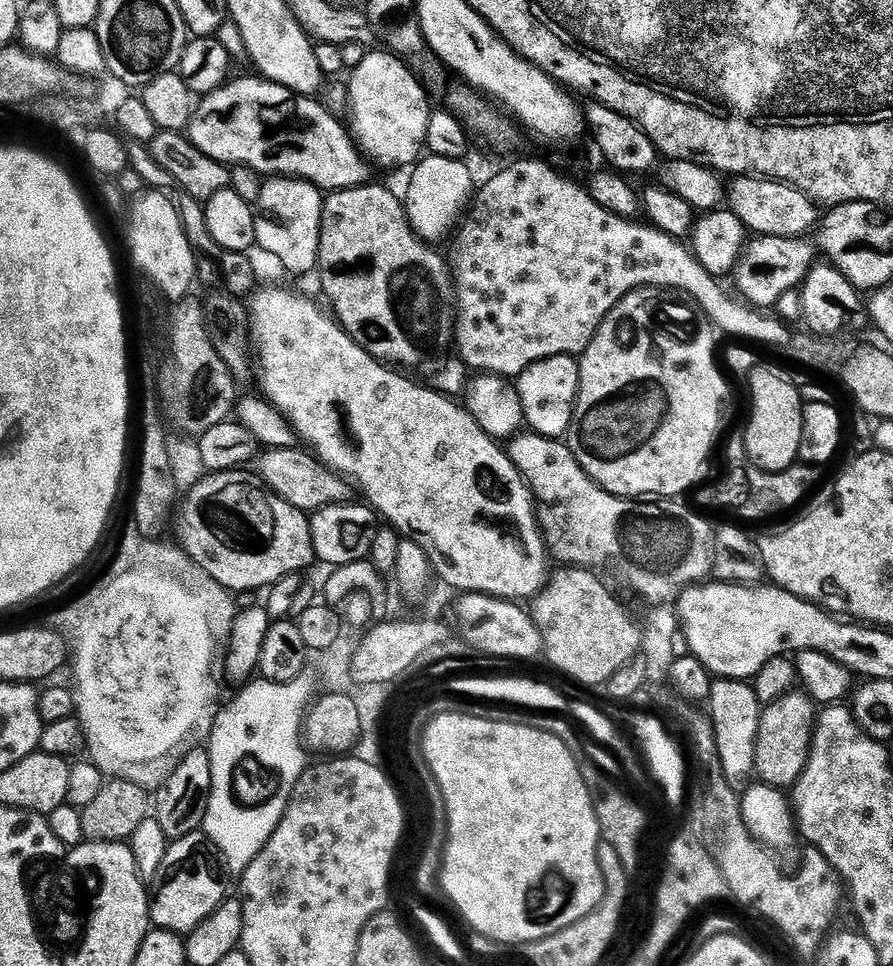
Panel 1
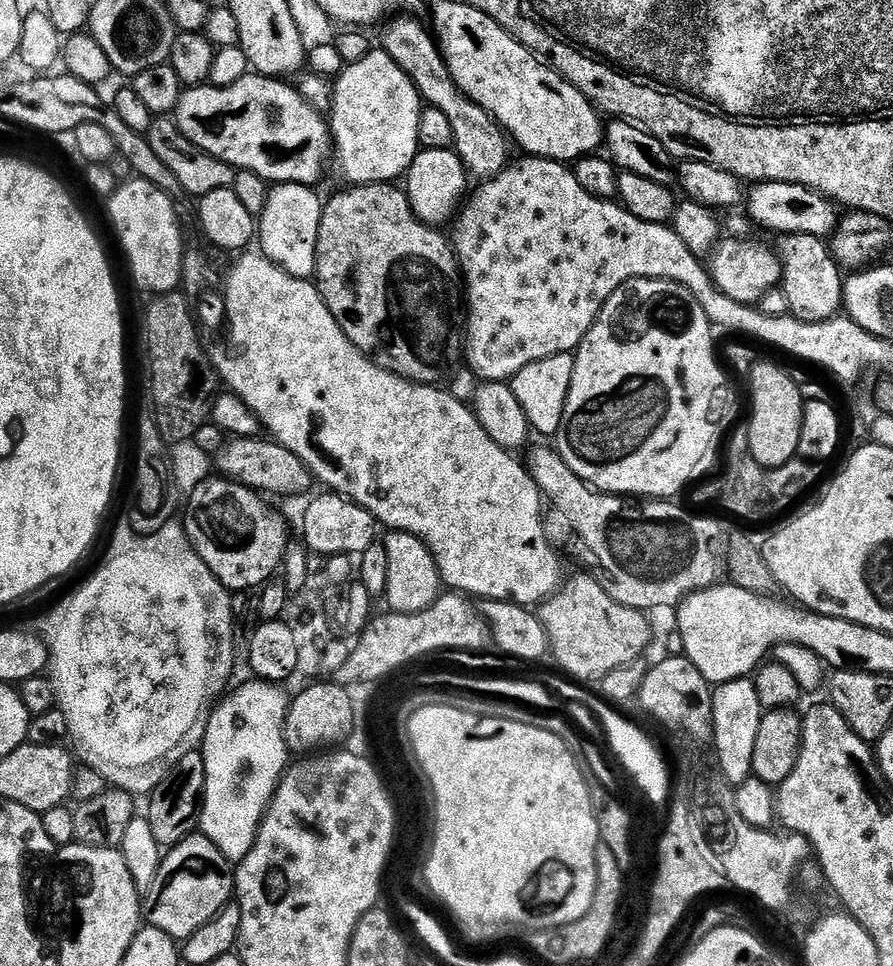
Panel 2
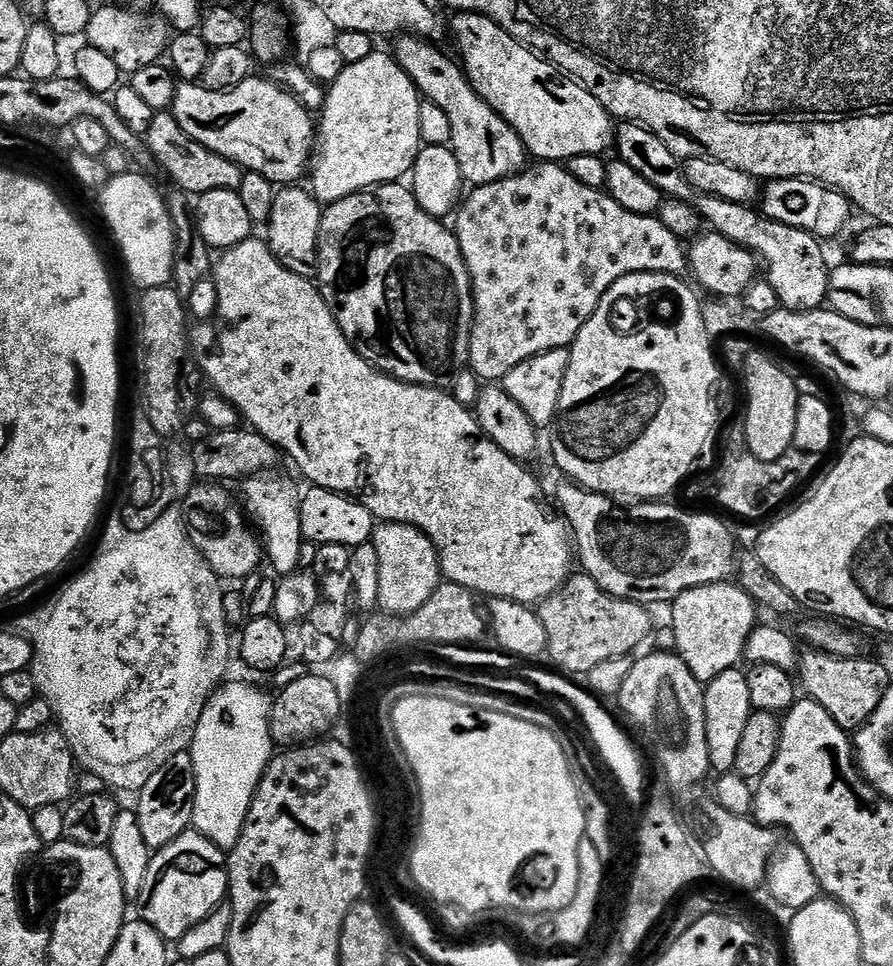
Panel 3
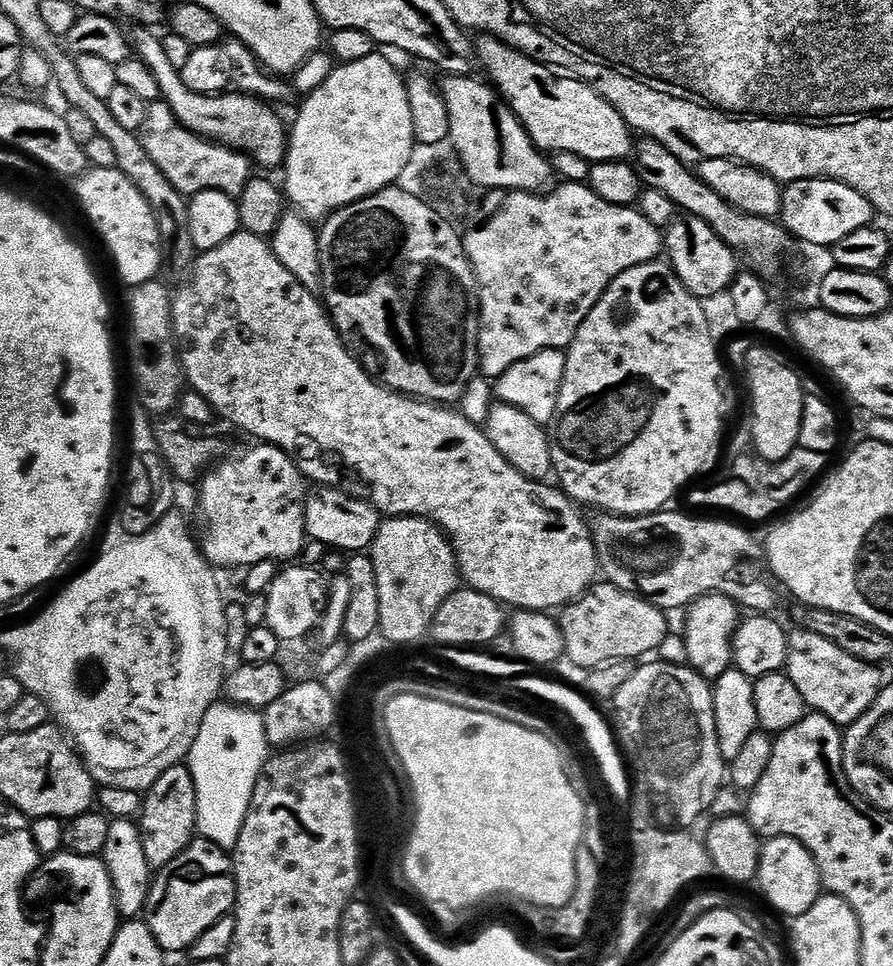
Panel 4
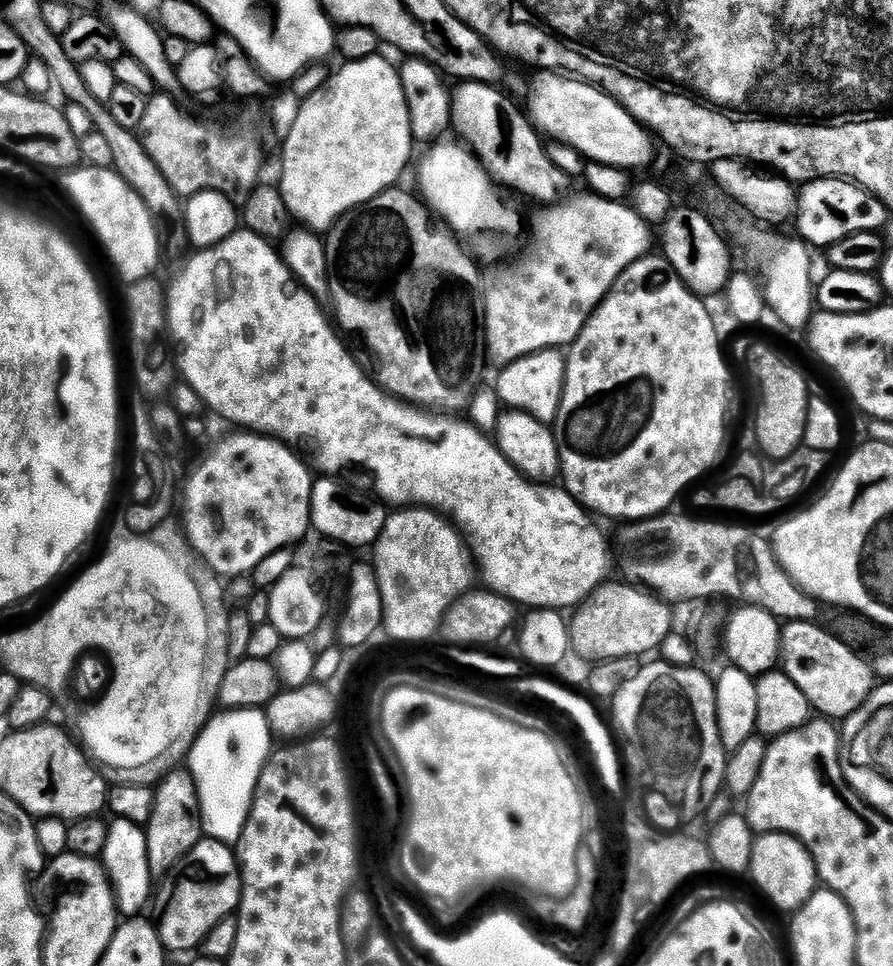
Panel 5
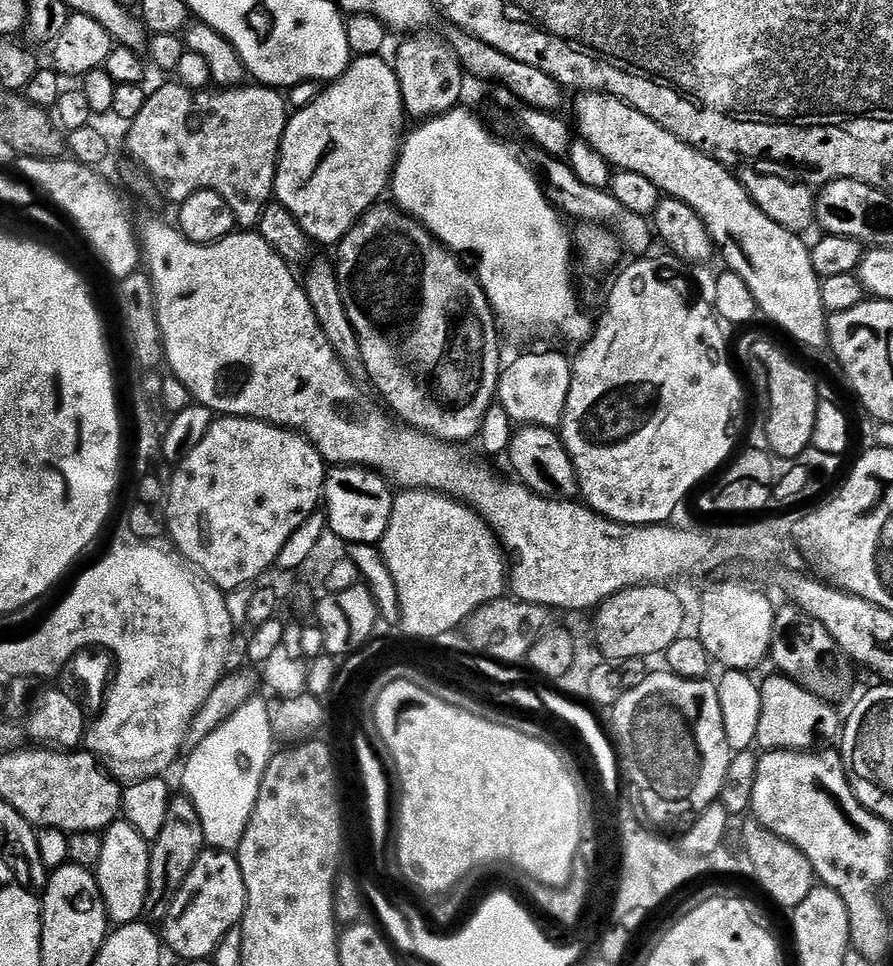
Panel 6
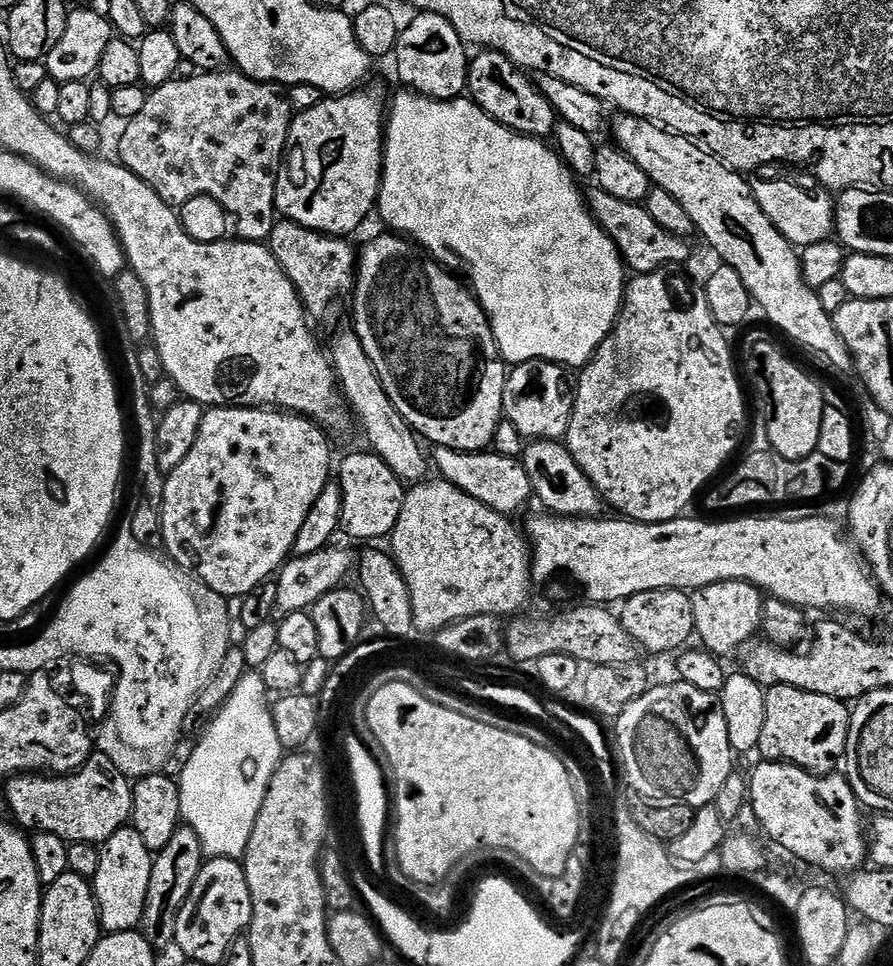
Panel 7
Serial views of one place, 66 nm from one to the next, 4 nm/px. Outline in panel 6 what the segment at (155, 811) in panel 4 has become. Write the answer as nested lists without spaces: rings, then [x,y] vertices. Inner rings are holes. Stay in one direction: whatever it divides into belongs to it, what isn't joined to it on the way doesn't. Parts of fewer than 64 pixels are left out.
[[[175,795],[169,804],[167,820],[161,830],[161,834],[152,842],[149,860],[147,915],[163,921],[168,913],[168,907],[172,903],[176,892],[181,888],[186,875],[193,869],[194,862],[205,851],[207,840],[205,831],[202,830],[201,818],[197,808],[193,806],[187,795]]]

